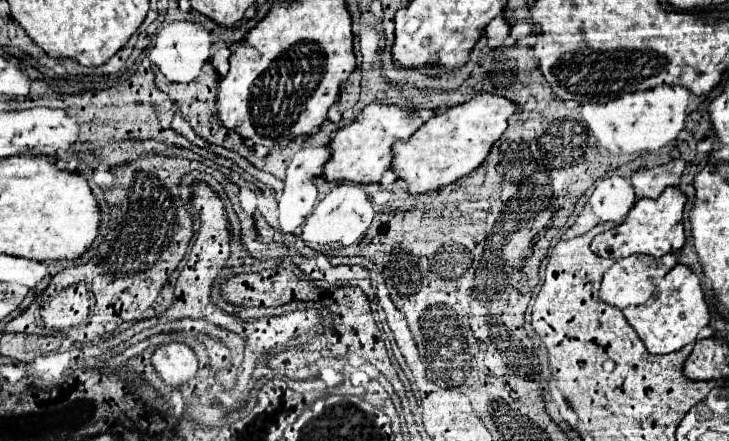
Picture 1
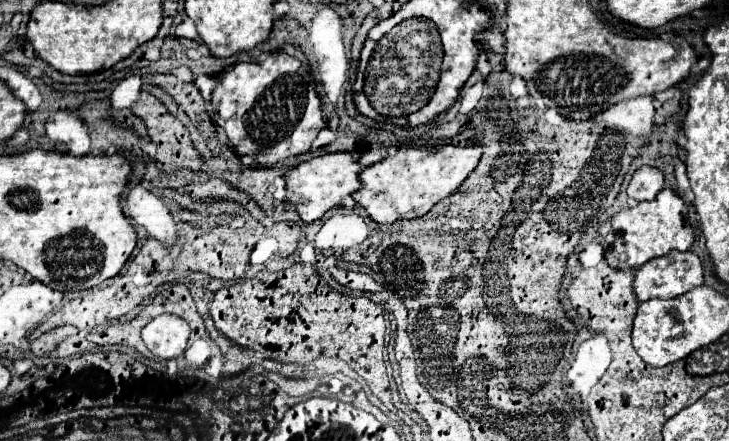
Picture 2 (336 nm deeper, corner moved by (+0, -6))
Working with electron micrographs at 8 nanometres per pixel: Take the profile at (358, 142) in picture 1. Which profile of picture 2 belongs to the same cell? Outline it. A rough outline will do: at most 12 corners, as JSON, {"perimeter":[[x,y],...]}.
{"perimeter":[[330,152],[284,174],[304,222],[362,188],[352,152]]}

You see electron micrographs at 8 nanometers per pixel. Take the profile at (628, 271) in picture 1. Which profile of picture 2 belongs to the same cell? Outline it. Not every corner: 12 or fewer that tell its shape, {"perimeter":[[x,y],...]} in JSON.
{"perimeter":[[672,252],[636,270],[638,302],[676,298],[702,284],[694,252]]}

